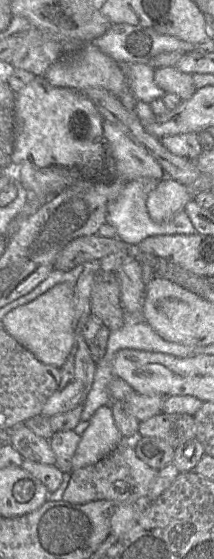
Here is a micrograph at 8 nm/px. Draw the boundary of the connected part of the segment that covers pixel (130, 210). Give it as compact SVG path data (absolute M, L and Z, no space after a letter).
M138 178L126 184L124 190L115 199L108 203L108 212L106 222L112 225L117 232L117 238L125 242L128 246L135 246L142 240L156 235L172 235L196 233L185 209L178 212L171 219L163 223L155 223L150 218L147 208L146 199L148 194L159 184L160 180L151 178Z

